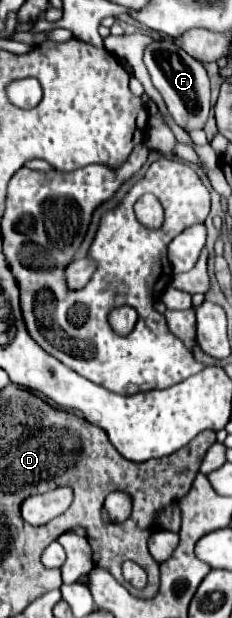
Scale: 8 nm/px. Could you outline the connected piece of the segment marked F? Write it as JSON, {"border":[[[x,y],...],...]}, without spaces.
{"border":[[[158,40],[144,48],[144,64],[152,76],[154,88],[162,94],[172,120],[186,132],[202,130],[210,114],[210,82],[202,62],[194,60],[172,42]]]}

